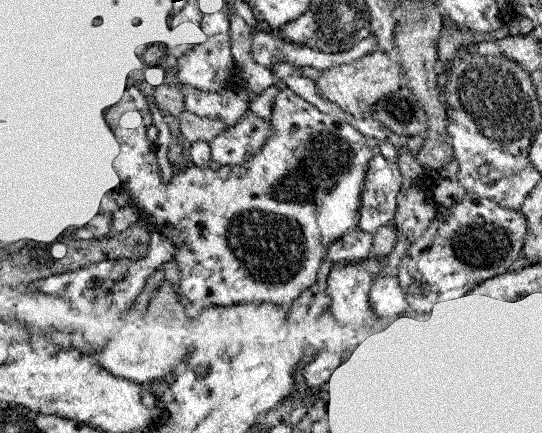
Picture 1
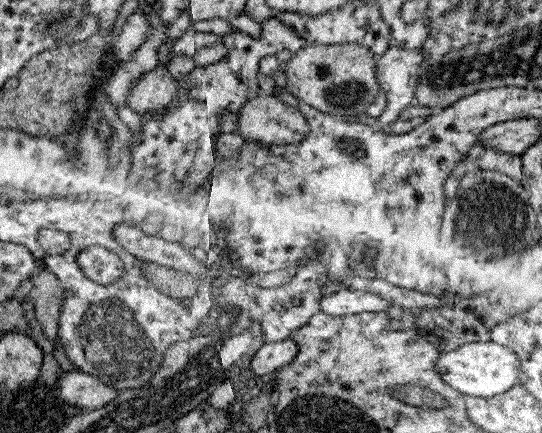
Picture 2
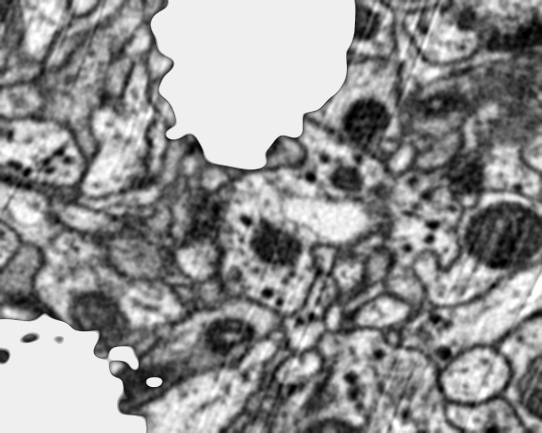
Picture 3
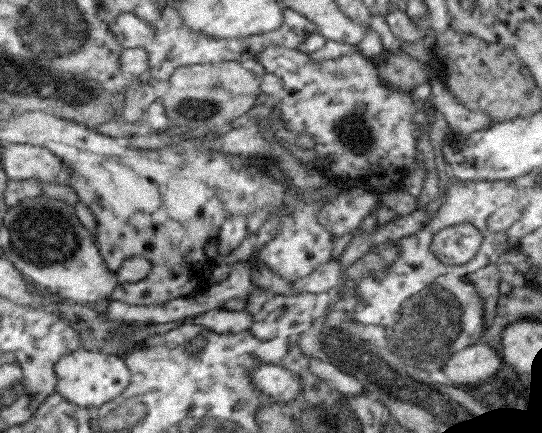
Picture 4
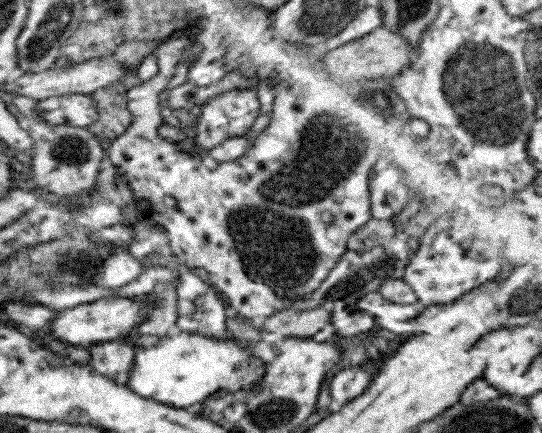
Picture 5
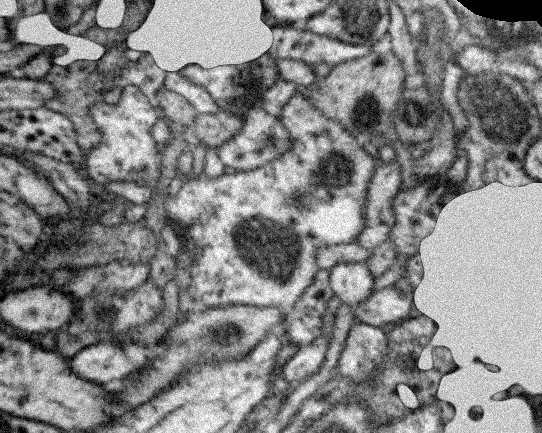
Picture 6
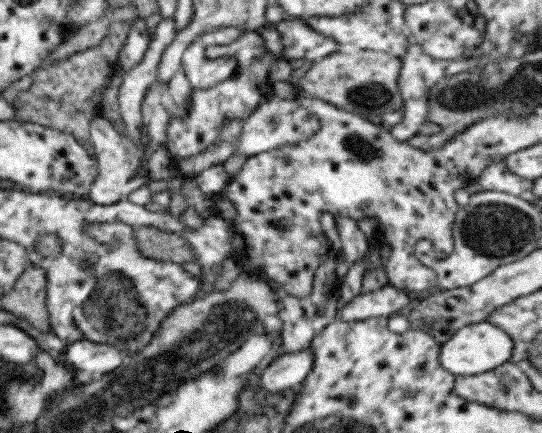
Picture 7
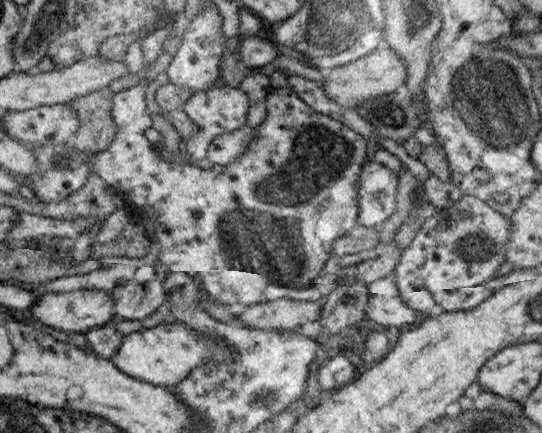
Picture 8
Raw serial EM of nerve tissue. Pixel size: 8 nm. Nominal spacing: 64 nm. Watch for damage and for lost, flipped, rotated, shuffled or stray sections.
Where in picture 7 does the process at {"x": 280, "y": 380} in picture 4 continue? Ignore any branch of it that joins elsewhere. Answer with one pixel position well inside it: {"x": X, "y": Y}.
{"x": 288, "y": 371}

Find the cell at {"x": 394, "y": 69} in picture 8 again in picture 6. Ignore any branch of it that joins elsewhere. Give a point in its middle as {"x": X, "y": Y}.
{"x": 366, "y": 94}

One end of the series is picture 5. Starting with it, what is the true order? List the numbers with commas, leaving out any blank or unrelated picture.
5, 8, 1, 6, 3, 7, 2, 4

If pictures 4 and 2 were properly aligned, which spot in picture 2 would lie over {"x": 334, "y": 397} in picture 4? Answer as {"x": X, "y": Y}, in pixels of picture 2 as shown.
{"x": 217, "y": 415}

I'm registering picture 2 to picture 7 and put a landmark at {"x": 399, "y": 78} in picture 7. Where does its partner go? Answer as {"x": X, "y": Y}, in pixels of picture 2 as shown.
{"x": 376, "y": 68}

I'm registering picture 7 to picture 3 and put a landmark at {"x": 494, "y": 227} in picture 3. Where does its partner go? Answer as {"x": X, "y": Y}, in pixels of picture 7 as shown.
{"x": 482, "y": 223}

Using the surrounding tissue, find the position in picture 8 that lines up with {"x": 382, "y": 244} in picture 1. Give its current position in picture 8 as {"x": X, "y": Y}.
{"x": 378, "y": 245}

